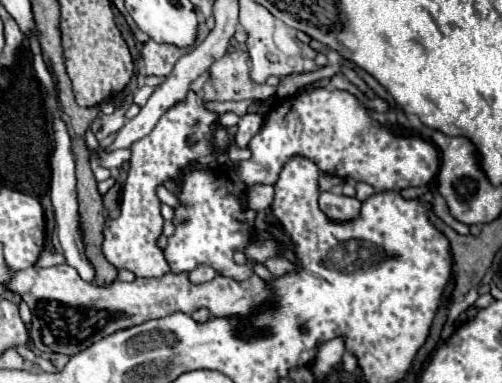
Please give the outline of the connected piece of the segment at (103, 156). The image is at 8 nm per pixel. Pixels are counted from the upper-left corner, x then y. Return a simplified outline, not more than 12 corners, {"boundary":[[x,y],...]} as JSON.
{"boundary":[[87,131],[87,147],[105,169],[119,169],[131,158],[130,149],[108,151]]}

